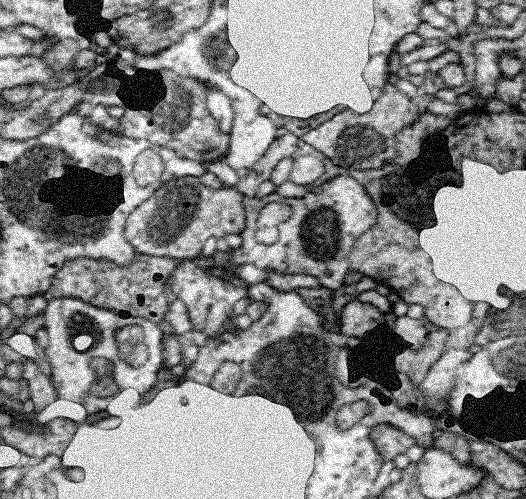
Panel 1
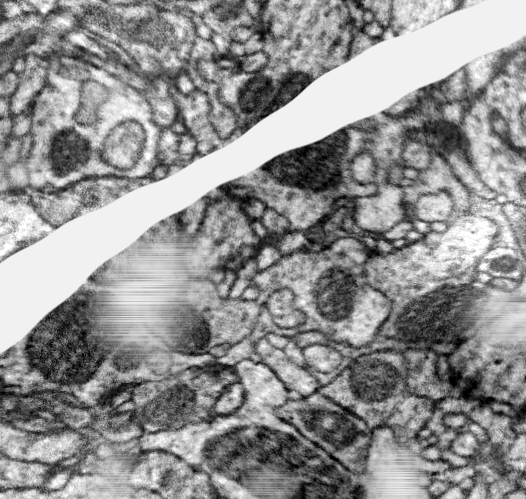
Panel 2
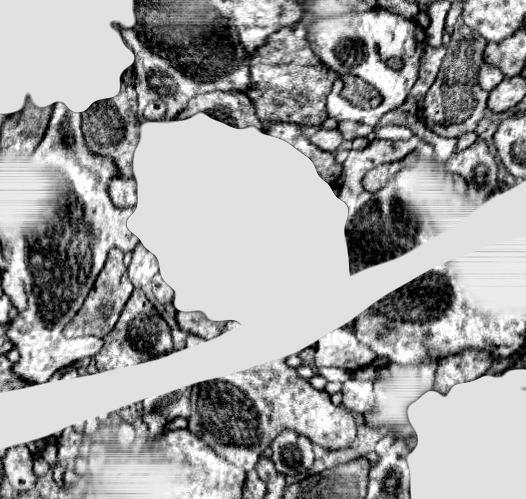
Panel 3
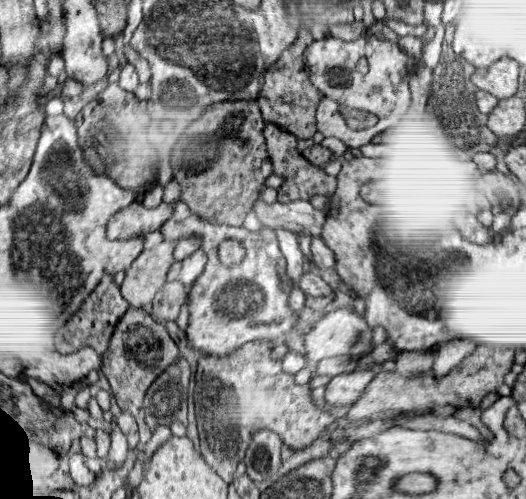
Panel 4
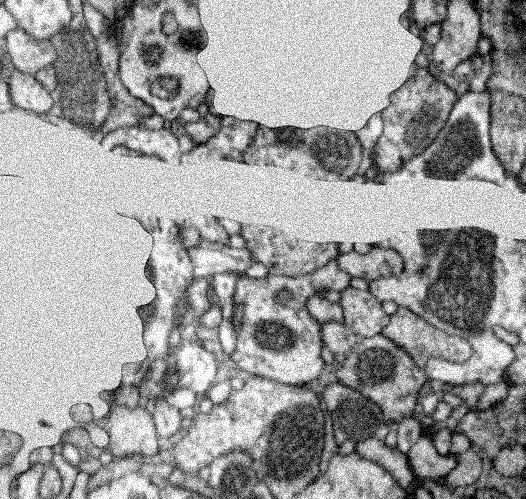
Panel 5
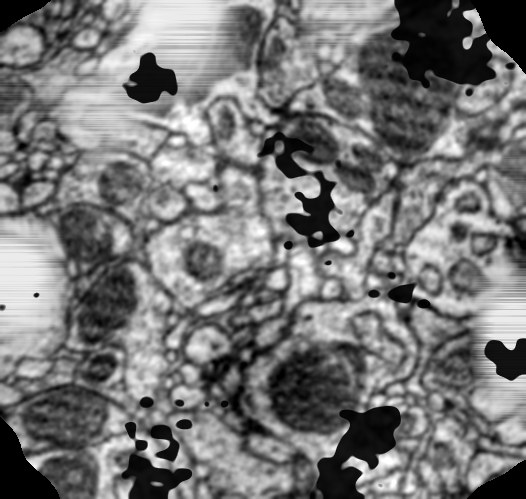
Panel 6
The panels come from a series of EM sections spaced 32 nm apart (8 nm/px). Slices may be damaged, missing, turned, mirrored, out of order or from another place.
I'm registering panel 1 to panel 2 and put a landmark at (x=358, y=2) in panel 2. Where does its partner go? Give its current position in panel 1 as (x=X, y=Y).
(x=382, y=492)

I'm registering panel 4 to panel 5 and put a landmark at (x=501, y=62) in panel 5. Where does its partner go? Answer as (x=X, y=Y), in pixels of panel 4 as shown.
(x=37, y=86)

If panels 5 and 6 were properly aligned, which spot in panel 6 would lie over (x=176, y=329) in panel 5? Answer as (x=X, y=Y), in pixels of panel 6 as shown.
(x=252, y=346)

